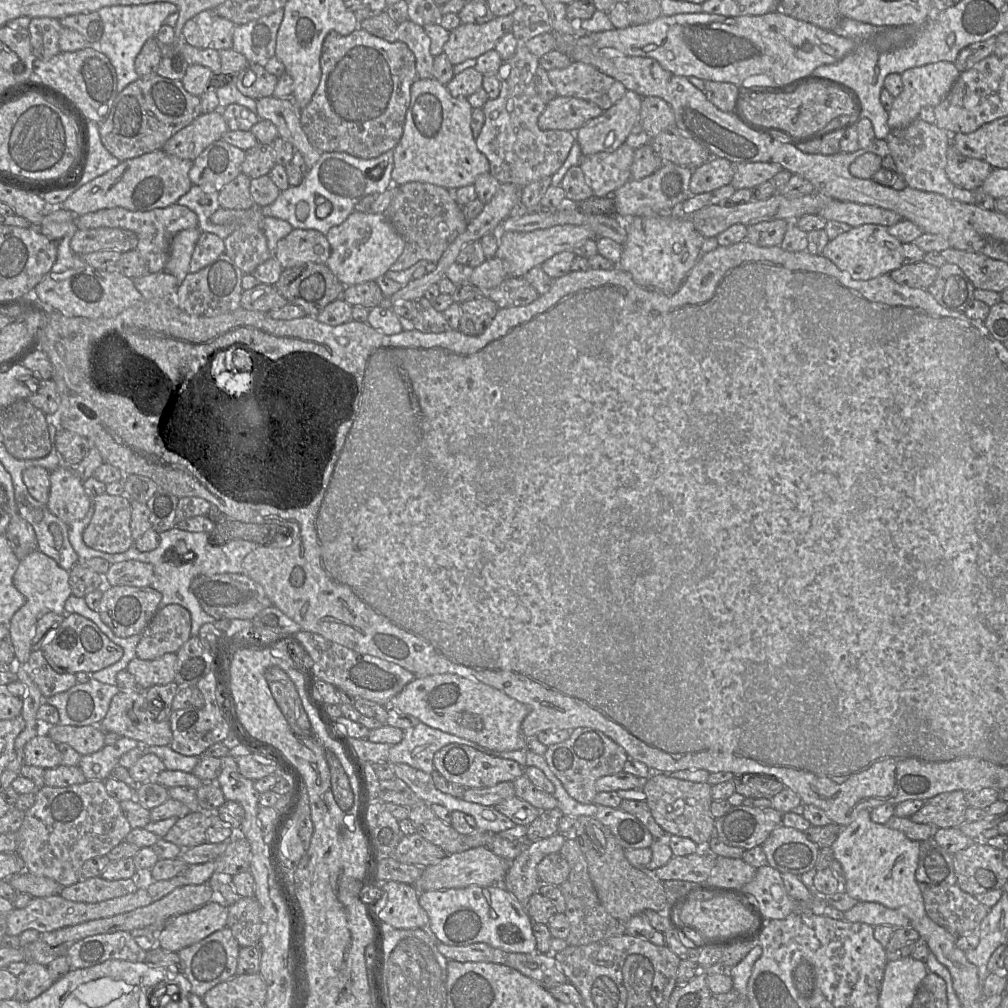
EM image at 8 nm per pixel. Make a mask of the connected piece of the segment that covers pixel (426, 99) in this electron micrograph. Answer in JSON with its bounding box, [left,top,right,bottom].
[392,78,490,191]

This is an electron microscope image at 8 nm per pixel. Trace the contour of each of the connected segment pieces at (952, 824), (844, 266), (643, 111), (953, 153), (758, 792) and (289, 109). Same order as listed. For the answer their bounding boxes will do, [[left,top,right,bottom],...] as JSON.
[[909,790,968,828],[821,224,903,280],[639,97,675,138],[946,142,992,191],[733,774,783,799],[256,96,322,169]]

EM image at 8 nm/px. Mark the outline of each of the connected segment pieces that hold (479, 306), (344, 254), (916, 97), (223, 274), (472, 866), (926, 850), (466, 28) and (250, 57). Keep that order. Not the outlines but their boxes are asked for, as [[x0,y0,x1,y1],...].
[[458,295,499,336],[326,211,404,286],[888,61,961,129],[177,253,243,317],[413,847,509,892],[916,837,990,937],[443,15,512,66],[232,10,284,64]]

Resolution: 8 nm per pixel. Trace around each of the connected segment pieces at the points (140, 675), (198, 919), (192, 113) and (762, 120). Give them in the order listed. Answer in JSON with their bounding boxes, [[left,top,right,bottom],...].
[[126,653,176,689],[157,899,228,953],[97,73,200,162],[741,82,856,138]]

